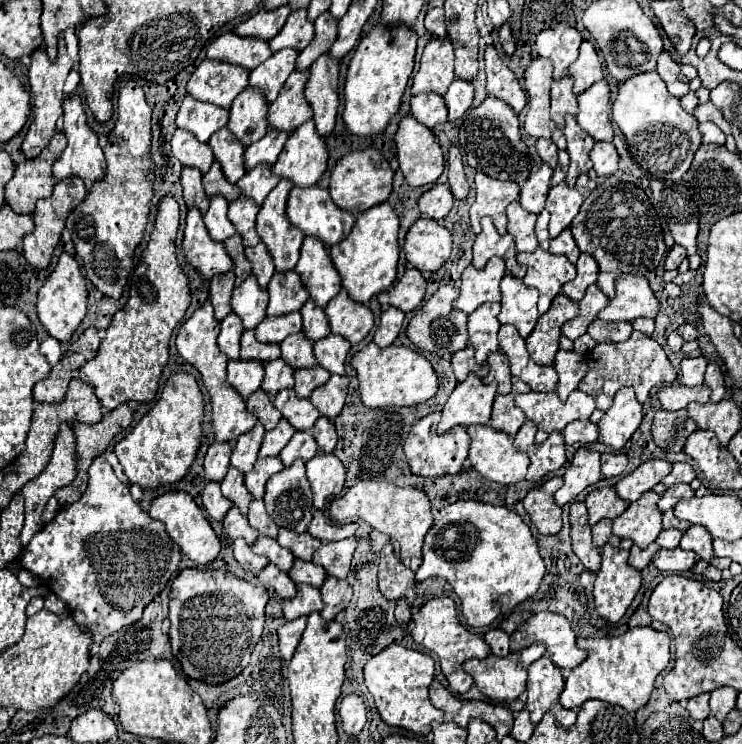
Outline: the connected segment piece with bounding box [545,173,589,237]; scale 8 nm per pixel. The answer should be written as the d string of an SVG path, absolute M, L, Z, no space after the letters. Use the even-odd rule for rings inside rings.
M579 175L575 187L567 187L567 183L559 183L553 187L547 195L547 205L545 209L551 213L549 221L549 233L551 237L557 237L563 229L567 229L573 221L573 217L579 213L581 203L589 195L587 187L587 175Z

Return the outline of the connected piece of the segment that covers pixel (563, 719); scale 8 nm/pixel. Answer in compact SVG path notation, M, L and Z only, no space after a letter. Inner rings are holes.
M541 657L529 665L527 679L527 709L531 713L531 723L537 725L545 713L555 715L559 727L569 727L575 723L575 711L563 709L559 705L559 695L565 687L561 671L553 665L549 657Z

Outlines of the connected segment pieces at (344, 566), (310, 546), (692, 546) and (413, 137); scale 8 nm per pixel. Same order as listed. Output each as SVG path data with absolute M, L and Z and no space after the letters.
M355 537L343 539L343 541L333 541L333 543L323 543L315 555L313 563L325 567L329 575L335 575L337 579L345 579L351 567L351 557L357 547Z
M279 529L279 537L277 541L281 543L281 547L291 549L291 553L303 561L311 561L313 551L321 545L319 539L315 539L309 533L295 533L291 529Z
M693 525L683 533L679 547L685 551L697 553L703 561L711 561L715 557L713 555L713 539L711 539L709 531L705 527L699 527L699 525Z
M413 115L401 119L395 133L397 161L411 187L431 185L445 169L445 157L437 137Z

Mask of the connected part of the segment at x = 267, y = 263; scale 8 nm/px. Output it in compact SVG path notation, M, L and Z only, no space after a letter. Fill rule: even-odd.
M257 243L255 247L247 247L245 255L253 263L253 273L257 277L257 283L265 289L267 283L271 281L273 273L275 273L275 265L273 265L271 253L267 251L265 243Z

